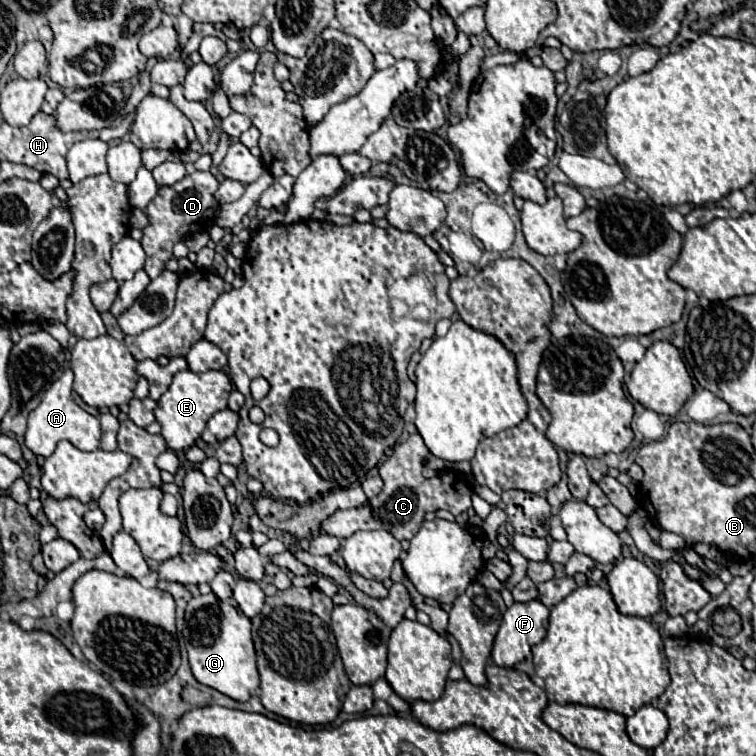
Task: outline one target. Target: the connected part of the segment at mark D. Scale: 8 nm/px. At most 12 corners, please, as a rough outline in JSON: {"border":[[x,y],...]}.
{"border":[[194,171],[158,189],[140,239],[150,279],[174,243],[214,223],[218,181]]}

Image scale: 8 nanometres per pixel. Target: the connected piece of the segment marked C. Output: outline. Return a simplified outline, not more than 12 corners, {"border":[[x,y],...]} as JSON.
{"border":[[398,443],[378,467],[382,493],[338,509],[320,535],[384,529],[412,539],[424,513],[458,515],[472,491],[452,473],[426,479]]}

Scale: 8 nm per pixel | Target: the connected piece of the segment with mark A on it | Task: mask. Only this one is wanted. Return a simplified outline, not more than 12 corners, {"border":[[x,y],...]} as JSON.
{"border":[[72,371],[46,391],[24,435],[48,457],[66,439],[100,447],[100,421],[72,399]]}

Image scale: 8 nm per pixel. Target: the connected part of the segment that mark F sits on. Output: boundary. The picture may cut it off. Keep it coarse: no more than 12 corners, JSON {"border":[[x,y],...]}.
{"border":[[514,603],[490,659],[514,667],[546,637],[548,607]]}

